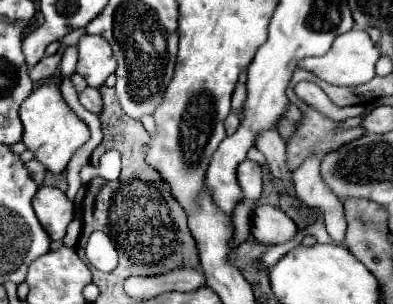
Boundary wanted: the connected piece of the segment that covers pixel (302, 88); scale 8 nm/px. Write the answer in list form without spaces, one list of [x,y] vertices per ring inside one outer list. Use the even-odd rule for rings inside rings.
[[[300,82],[296,84],[294,92],[298,94],[298,98],[302,98],[308,106],[320,110],[322,114],[326,114],[328,118],[332,120],[348,120],[352,116],[360,116],[364,112],[364,106],[358,104],[358,106],[346,106],[346,108],[338,108],[330,102],[330,98],[322,92],[322,88],[318,88],[316,84],[312,82]]]

